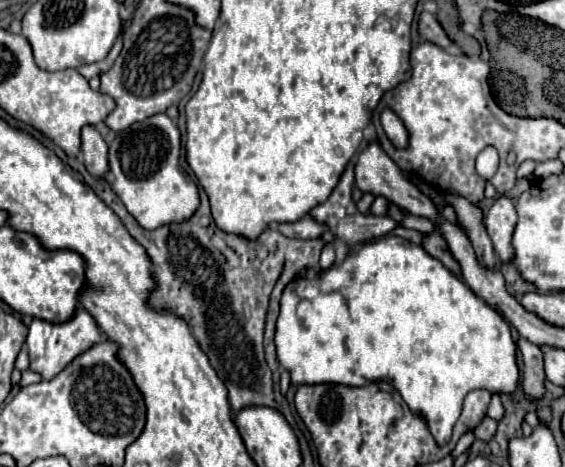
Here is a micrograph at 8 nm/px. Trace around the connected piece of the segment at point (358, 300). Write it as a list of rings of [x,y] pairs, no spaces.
[[[387,234],[373,242],[361,242],[357,250],[349,250],[341,264],[333,264],[329,270],[317,266],[313,272],[311,278],[295,276],[285,286],[279,302],[275,348],[279,364],[291,376],[291,386],[363,386],[367,380],[391,380],[389,384],[399,390],[407,406],[427,418],[429,432],[439,446],[449,442],[467,392],[477,388],[485,388],[491,394],[515,392],[519,372],[511,326],[421,246]]]

